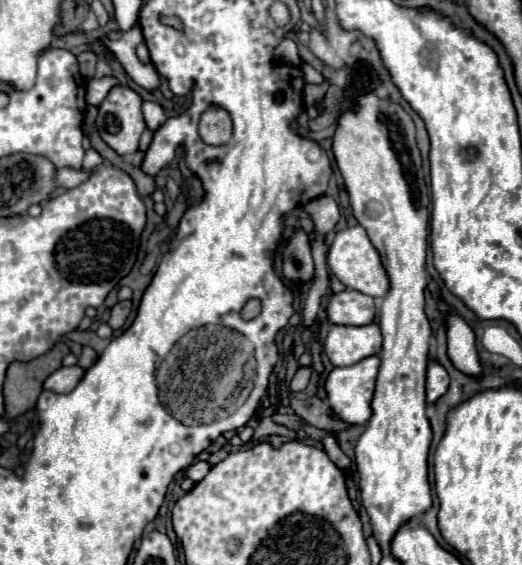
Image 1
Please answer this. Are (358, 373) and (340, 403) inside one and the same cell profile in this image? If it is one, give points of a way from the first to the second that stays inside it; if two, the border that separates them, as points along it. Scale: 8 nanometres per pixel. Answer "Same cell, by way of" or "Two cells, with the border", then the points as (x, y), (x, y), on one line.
Same cell, by way of (348, 388)

